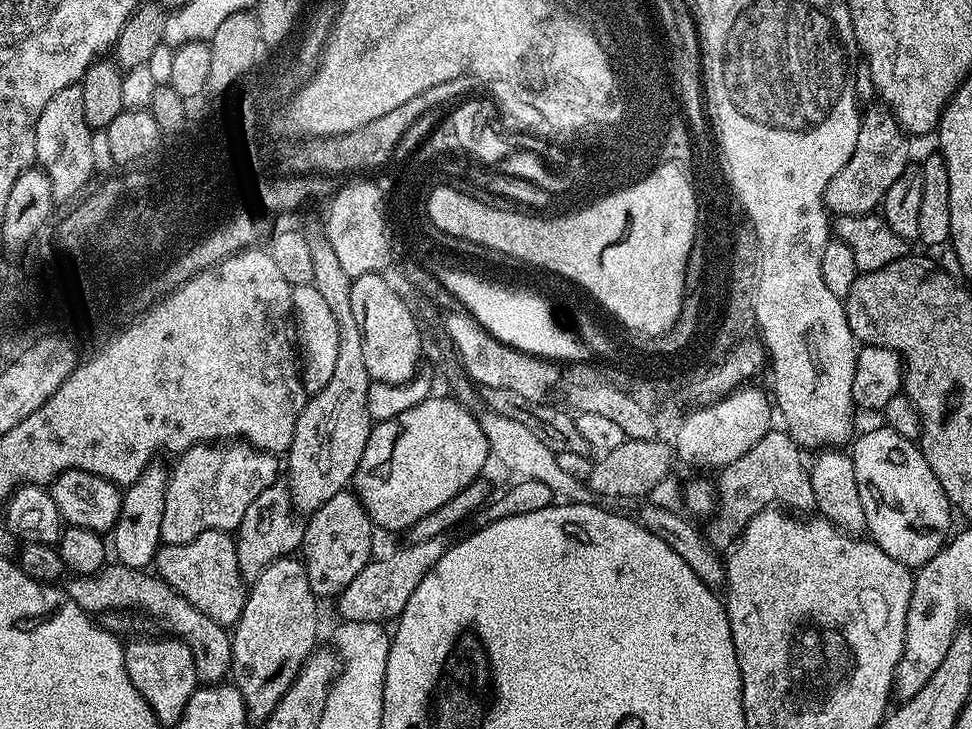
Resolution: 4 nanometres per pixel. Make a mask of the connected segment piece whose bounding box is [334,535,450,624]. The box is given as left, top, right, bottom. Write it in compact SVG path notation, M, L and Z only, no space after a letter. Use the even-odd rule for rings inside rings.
M442 535L430 538L430 542L405 543L404 548L382 557L381 560L379 558L369 560L367 566L358 573L358 578L354 578L354 582L350 582L350 586L346 586L346 590L342 590L342 594L335 597L334 604L340 611L339 619L375 624L395 621L402 614L406 602L410 602L410 594L418 590L418 582L422 582L422 578L430 574L438 558L446 554L450 547L448 539L447 535Z

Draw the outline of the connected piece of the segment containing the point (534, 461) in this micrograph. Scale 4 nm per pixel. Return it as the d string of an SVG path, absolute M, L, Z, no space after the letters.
M487 410L481 412L478 419L486 434L489 453L502 467L517 472L517 477L533 479L550 486L553 497L559 498L561 501L570 504L593 503L594 495L587 483L566 474L566 470L562 470L562 466L558 466L556 453L550 450L550 446L546 446L546 442L542 442L542 438L538 438L538 434L534 434L527 426L522 426L522 422L518 422L514 418L502 418L502 414Z

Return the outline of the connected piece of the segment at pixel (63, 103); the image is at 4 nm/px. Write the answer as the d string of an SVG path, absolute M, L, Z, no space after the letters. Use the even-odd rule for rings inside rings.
M72 84L66 90L58 90L58 94L46 102L46 110L42 110L36 127L36 164L44 169L46 178L50 178L52 198L57 205L75 201L95 173L91 149L94 130L87 124L80 87L80 84Z

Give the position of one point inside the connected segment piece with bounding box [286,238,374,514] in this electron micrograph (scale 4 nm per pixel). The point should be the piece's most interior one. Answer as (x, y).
(332, 431)

